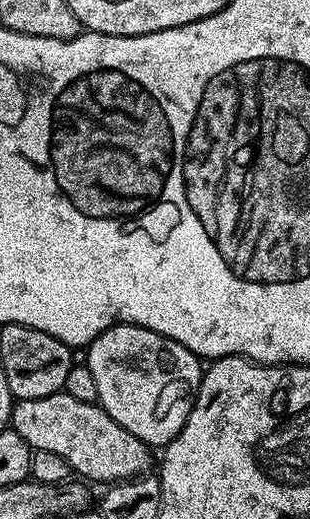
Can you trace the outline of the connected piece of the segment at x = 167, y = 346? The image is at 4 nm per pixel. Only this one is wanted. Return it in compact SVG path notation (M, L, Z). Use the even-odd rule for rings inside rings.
M118 323L92 340L84 366L96 381L100 406L151 449L165 448L184 429L204 374L203 360L187 347L131 323Z

